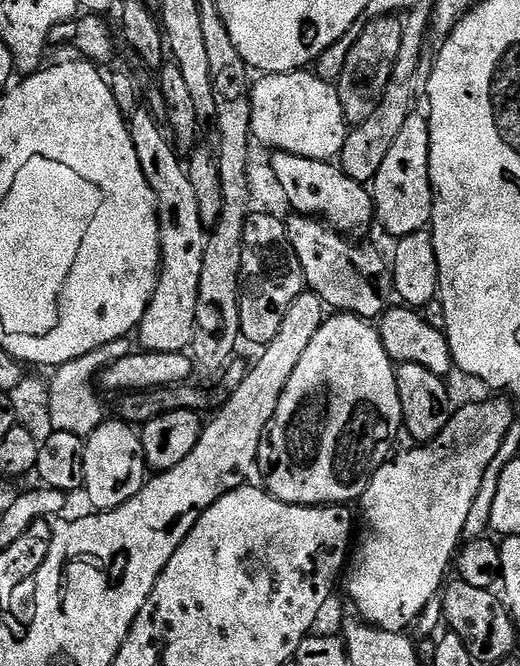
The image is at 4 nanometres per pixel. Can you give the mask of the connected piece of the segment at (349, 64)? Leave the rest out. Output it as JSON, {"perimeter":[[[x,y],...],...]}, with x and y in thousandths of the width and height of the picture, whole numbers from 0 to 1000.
{"perimeter":[[[737,24],[702,35],[688,63],[681,63],[658,99],[650,122],[662,179],[671,188],[704,183],[704,177],[712,177],[712,171],[727,165],[727,153],[735,153],[735,141],[742,141],[742,123],[750,123],[750,111],[758,111],[758,93],[765,93],[765,74],[773,69],[775,50],[775,35],[762,24]]]}

